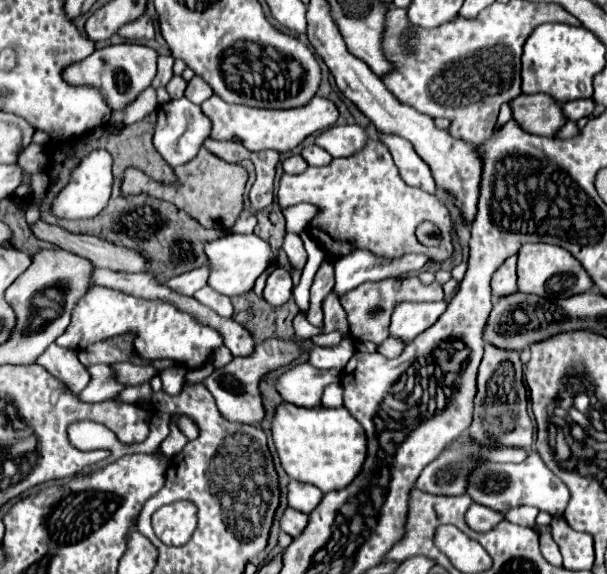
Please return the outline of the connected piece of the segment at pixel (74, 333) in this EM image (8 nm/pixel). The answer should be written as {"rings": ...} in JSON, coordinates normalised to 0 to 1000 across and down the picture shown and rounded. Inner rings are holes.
{"rings":[[[158,495],[148,498],[142,512],[125,526],[119,540],[119,561],[109,578],[92,589],[92,599],[122,613],[135,613],[165,592],[201,585],[211,578],[221,582],[217,603],[234,627],[283,627],[306,645],[333,641],[346,627],[349,613],[369,599],[366,582],[356,571],[333,564],[320,547],[300,544],[277,523],[224,519],[217,512]]]}

